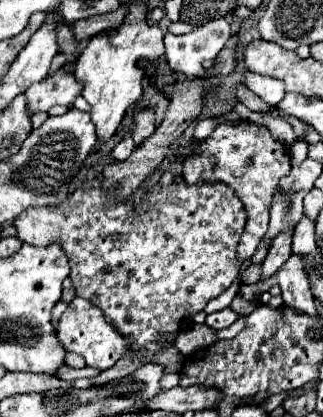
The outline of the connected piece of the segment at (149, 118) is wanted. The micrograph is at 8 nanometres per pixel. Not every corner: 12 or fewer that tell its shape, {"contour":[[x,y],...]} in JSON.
{"contour":[[150,109],[134,113],[132,139],[142,145],[152,133],[154,113]]}

